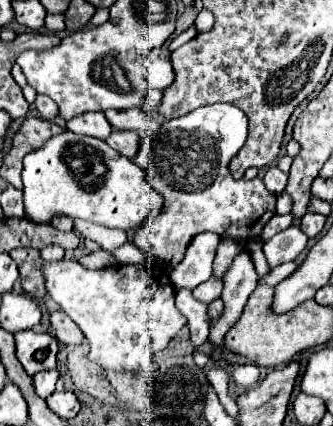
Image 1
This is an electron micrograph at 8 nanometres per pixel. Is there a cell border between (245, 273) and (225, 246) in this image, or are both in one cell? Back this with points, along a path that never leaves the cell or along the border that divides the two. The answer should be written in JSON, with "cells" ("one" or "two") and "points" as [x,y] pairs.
{"cells":"two","points":[[223,279],[227,275],[227,272],[231,269],[231,264],[233,264],[235,256],[239,254],[239,252],[242,252],[244,249],[246,249]]}

